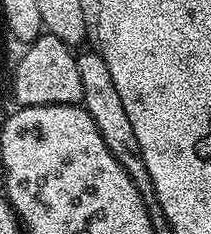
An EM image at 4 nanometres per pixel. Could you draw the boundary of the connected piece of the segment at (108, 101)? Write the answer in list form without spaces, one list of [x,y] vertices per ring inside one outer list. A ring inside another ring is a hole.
[[[96,50],[84,53],[81,51],[76,61],[78,75],[82,77],[82,107],[94,118],[94,126],[98,126],[98,134],[102,134],[102,142],[106,142],[110,154],[118,158],[118,162],[141,190],[147,189],[150,185],[150,174],[146,170],[146,162],[138,146],[138,137],[134,135],[134,126],[130,126],[126,106],[122,106],[118,86],[114,86],[114,78],[110,78],[110,66],[106,66],[106,62]]]

